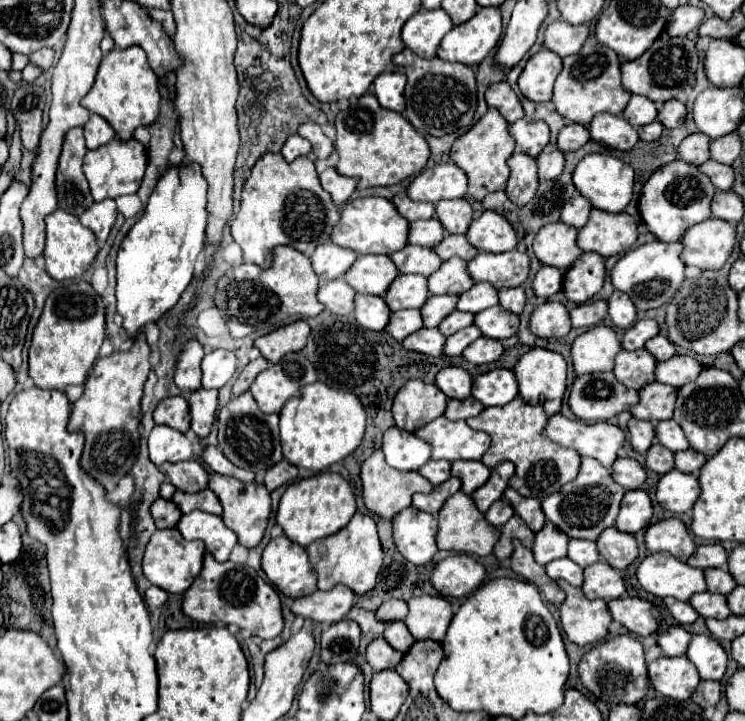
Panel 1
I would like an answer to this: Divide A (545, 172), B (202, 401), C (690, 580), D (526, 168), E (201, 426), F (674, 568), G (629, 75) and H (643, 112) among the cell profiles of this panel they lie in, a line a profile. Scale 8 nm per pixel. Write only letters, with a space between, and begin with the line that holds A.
A
B E
C F
D
G
H

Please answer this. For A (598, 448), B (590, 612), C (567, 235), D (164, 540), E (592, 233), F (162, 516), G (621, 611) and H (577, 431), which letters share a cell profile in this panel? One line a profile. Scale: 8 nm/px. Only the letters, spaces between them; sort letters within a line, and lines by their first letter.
A H
B
C
D
E
F
G

